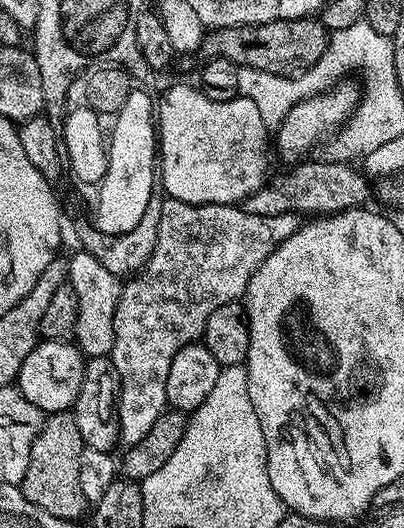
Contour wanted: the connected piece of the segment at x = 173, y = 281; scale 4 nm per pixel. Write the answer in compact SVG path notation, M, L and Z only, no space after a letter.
M170 198L163 200L160 225L157 226L156 245L153 246L151 257L148 258L147 264L142 269L122 285L119 301L117 302L117 314L113 318L113 334L115 337L113 338L113 350L109 359L115 368L115 375L119 377L117 419L119 422L119 440L122 443L125 442L124 445L130 446L141 442L141 438L145 438L145 434L149 434L149 426L153 426L153 422L157 422L160 414L168 411L166 382L169 379L170 366L173 365L173 358L177 352L186 344L198 341L202 337L205 322L209 318L209 314L213 314L213 310L217 310L217 306L225 306L225 302L233 302L234 300L242 301L246 297L249 278L259 269L261 262L265 262L265 258L269 258L269 254L276 246L299 229L300 223L300 217L295 212L285 212L276 216L258 216L257 214L249 214L241 206L233 204L186 204L180 200Z

